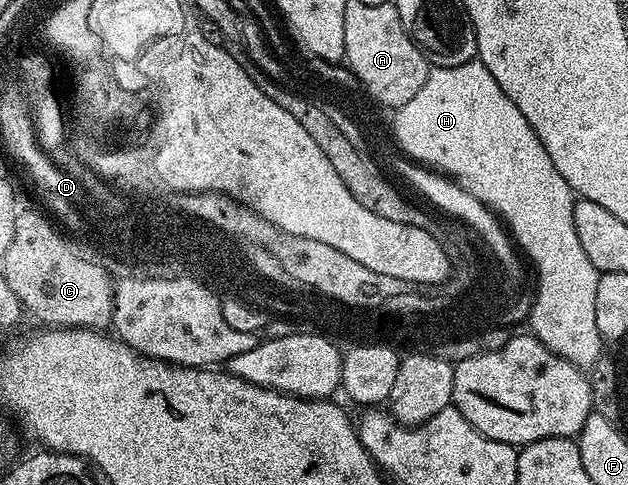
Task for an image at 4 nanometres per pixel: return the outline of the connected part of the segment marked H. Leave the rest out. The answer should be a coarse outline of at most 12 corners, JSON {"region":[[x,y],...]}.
{"region":[[479,61],[395,109],[408,159],[459,181],[536,266],[531,334],[606,347],[574,192]]}

